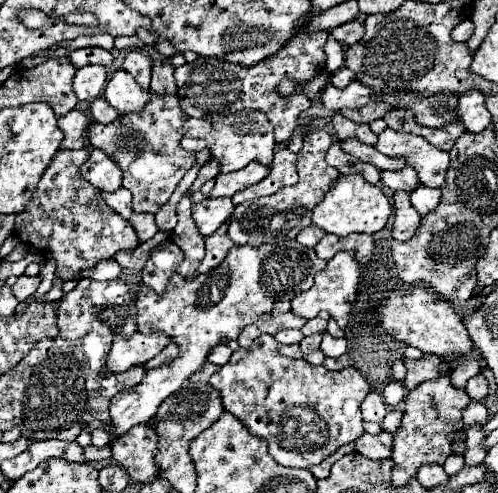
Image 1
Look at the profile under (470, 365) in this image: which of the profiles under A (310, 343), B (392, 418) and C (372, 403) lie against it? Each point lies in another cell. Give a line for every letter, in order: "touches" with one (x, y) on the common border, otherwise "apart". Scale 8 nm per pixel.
A: apart
B: apart
C: apart

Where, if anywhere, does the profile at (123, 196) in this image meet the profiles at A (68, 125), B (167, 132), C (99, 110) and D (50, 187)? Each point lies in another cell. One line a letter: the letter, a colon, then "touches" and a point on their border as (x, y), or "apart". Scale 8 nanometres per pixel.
A: apart
B: touches (131, 196)
C: apart
D: touches (111, 207)

